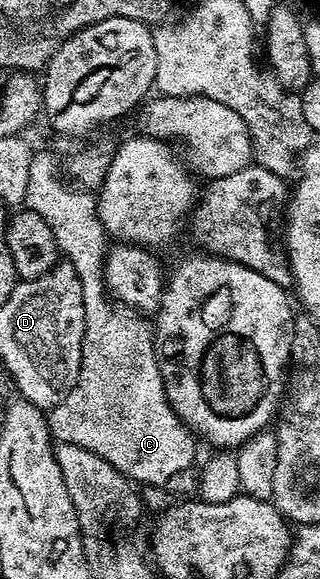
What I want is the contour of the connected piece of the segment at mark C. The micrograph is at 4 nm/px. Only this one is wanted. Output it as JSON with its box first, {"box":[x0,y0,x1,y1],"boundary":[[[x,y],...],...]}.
{"box":[23,149,196,485],"boundary":[[[37,149],[31,158],[23,205],[38,212],[54,233],[57,249],[74,267],[83,292],[83,343],[80,345],[78,380],[66,398],[47,413],[49,435],[59,443],[71,442],[92,451],[120,474],[143,485],[163,485],[164,481],[188,469],[196,454],[195,435],[174,412],[165,394],[160,361],[156,354],[155,329],[132,307],[113,302],[104,285],[103,258],[107,255],[108,233],[101,222],[95,195],[85,189],[62,184],[57,177],[55,156]]]}

